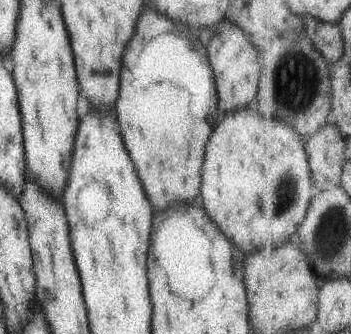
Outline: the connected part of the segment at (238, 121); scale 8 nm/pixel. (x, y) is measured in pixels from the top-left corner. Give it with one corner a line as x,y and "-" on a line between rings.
254,105
226,112
219,118
204,145
200,200
202,210
210,214
210,222
218,224
222,234
238,246
244,258
254,250
276,250
276,246
280,248
284,243
296,239
309,213
310,203
317,194
309,154
306,152
306,140
294,128
280,122
278,118
266,118
264,114
258,114

